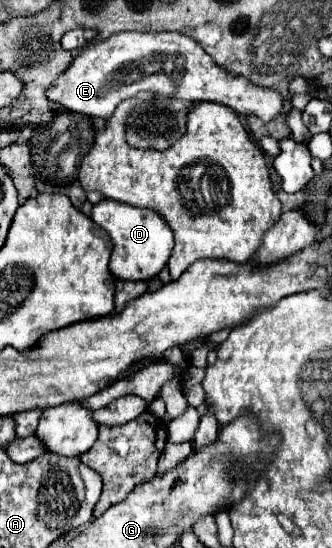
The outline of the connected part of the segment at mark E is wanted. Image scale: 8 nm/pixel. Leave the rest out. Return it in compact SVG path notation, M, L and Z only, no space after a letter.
M119 32L103 42L85 46L71 68L55 78L45 96L49 102L57 102L71 112L109 120L123 100L135 98L139 92L149 92L155 96L155 102L143 104L127 116L125 140L133 148L167 150L175 144L187 128L191 104L215 102L229 106L239 116L257 116L263 122L283 114L287 108L279 92L259 88L243 76L231 76L193 38L181 32Z

